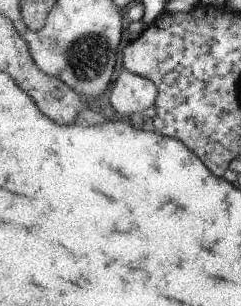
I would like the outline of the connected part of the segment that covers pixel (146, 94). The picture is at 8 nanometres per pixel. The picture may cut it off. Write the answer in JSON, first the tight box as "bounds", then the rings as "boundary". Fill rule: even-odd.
{"bounds":[107,68,160,116],"boundary":[[[122,68],[107,99],[124,116],[133,113],[154,113],[160,89],[158,85],[138,73]]]}

